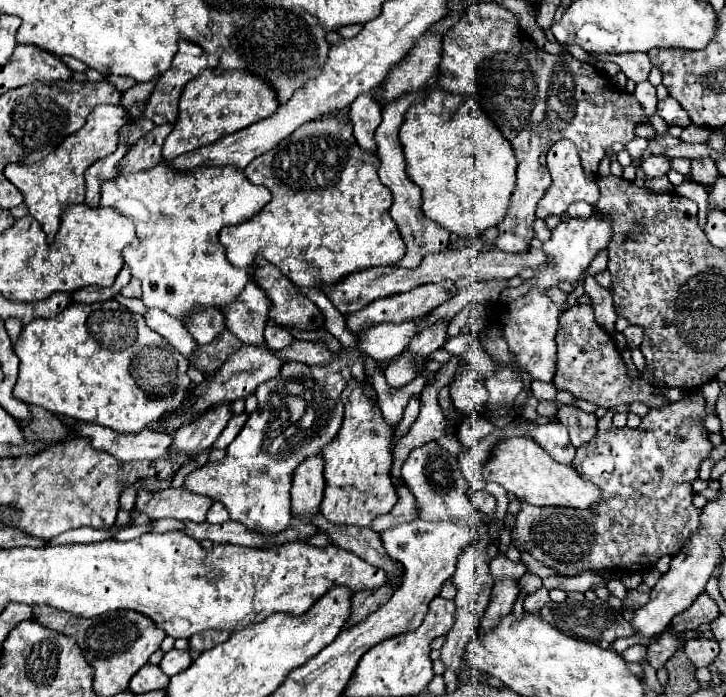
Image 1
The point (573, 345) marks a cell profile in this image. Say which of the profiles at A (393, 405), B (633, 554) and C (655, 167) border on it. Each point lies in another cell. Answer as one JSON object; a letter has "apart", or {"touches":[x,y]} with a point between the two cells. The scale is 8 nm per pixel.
{"A":"apart","B":{"touches":[658,407]},"C":"apart"}

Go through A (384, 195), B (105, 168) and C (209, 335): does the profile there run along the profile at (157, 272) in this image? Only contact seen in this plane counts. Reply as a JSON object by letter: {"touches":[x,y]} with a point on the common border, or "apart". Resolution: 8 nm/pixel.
{"A":{"touches":[243,221]},"B":{"touches":[102,185]},"C":{"touches":[202,310]}}

